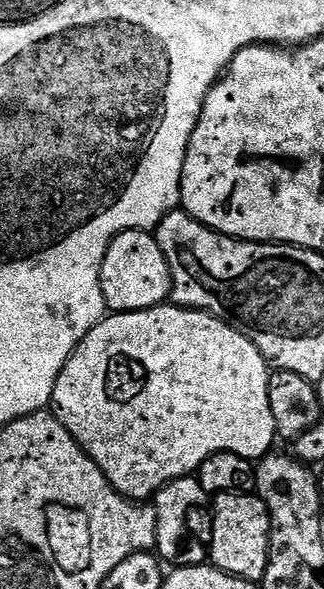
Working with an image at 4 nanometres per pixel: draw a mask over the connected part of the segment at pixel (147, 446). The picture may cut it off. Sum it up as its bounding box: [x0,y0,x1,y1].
[50,304,279,502]

